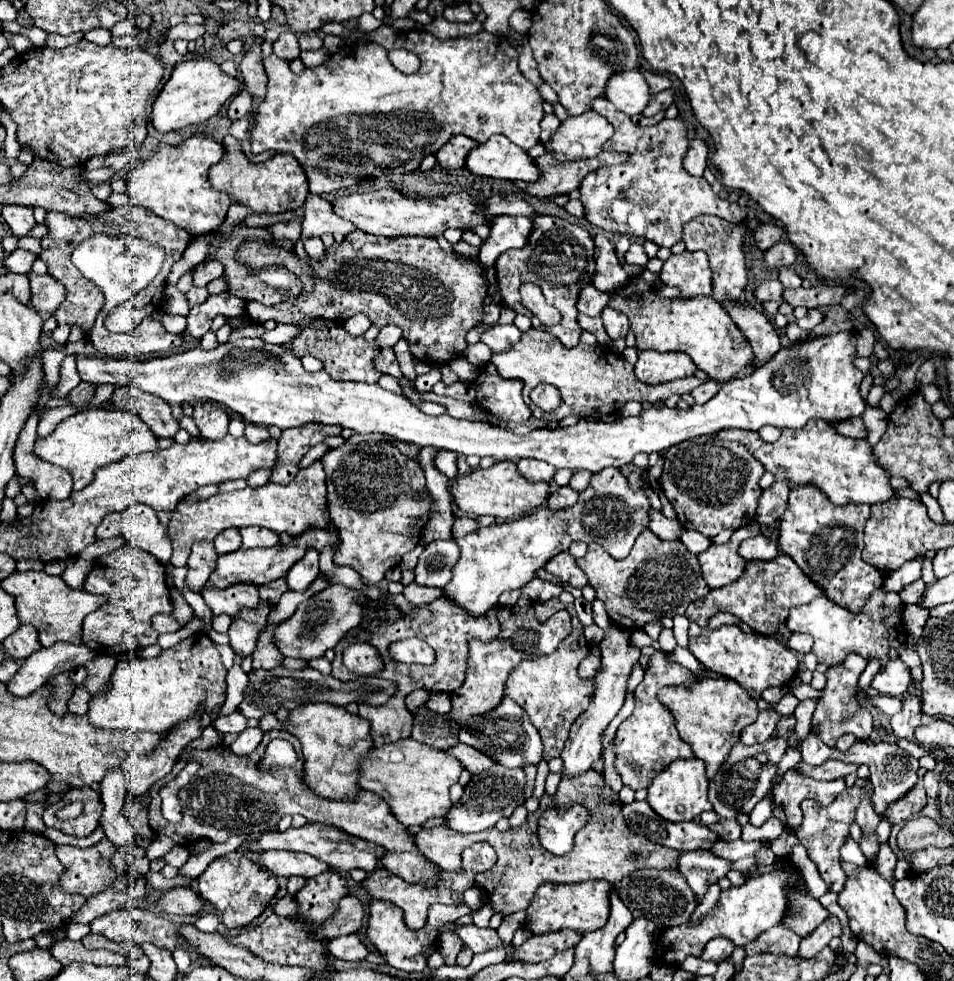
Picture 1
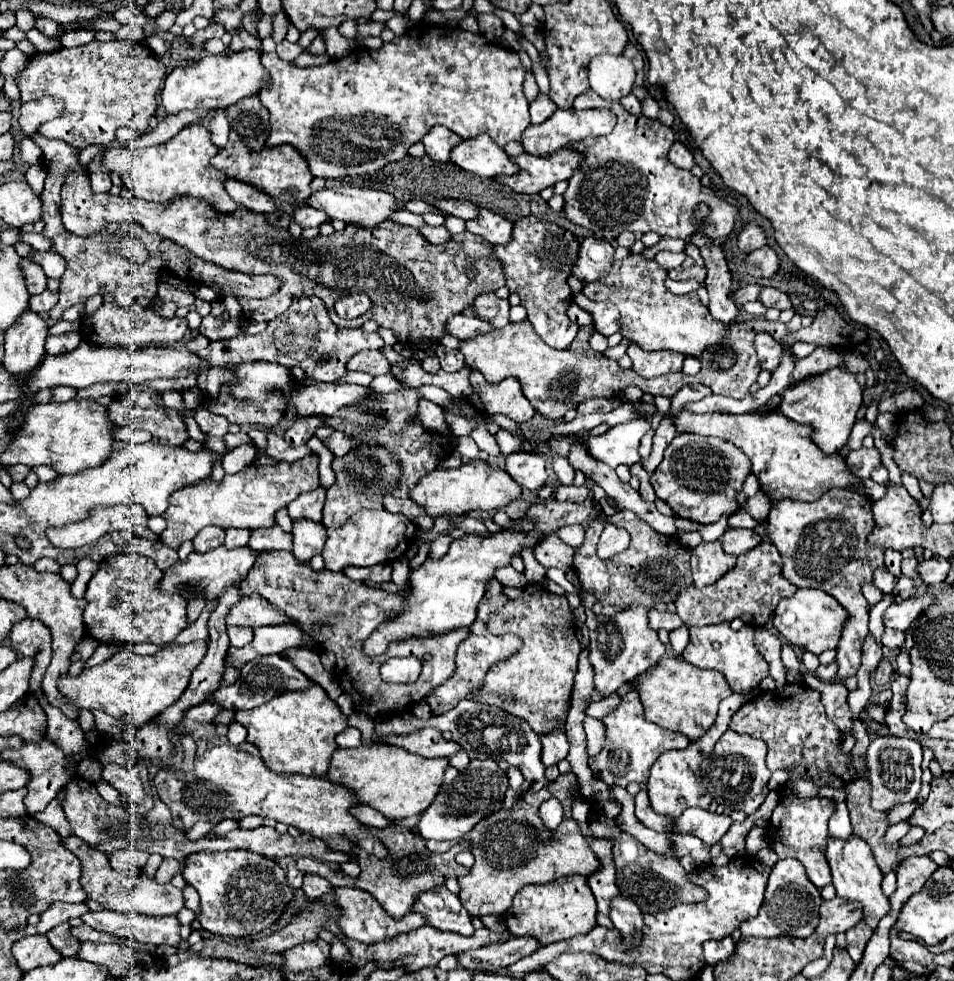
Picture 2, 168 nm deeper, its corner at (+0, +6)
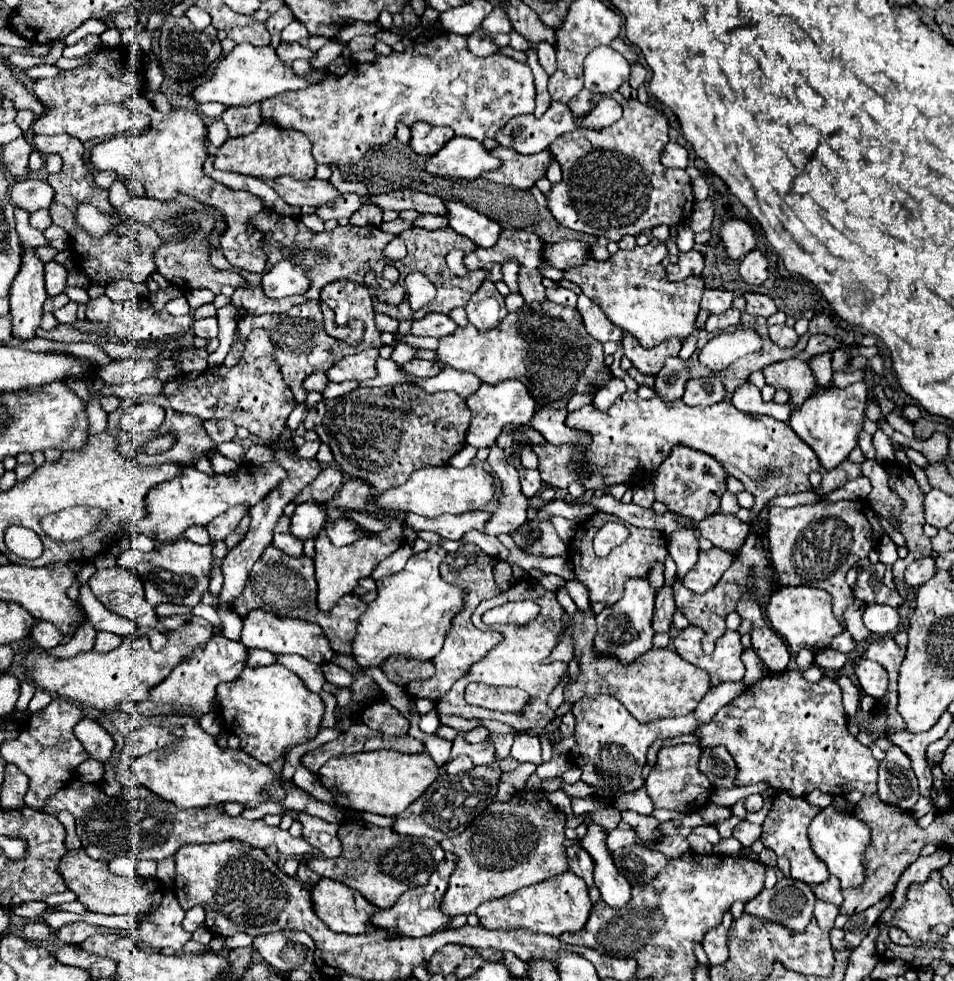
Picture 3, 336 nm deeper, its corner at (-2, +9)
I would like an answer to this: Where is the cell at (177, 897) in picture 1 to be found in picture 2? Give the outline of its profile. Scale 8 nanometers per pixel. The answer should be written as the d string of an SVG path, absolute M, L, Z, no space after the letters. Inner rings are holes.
M70 836L64 840L66 848L72 850L82 866L80 884L90 900L100 902L106 910L116 910L122 914L146 914L146 916L168 916L178 914L178 910L184 906L182 892L174 888L172 884L158 884L152 878L146 878L140 870L134 872L114 872L108 864L106 854L100 850L90 848L86 842L82 842L78 836Z

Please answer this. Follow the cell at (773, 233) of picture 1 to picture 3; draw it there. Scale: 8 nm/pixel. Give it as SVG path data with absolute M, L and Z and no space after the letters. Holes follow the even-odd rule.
M730 219L720 229L722 243L730 259L744 259L756 247L756 237L752 227L742 219Z

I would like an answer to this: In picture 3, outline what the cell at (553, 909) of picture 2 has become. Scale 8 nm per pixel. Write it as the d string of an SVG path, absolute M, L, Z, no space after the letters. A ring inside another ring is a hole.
M570 871L552 877L548 881L542 881L538 885L530 885L524 889L518 889L512 895L506 895L496 901L482 903L476 909L476 915L480 919L480 925L488 929L508 929L508 927L526 927L536 933L560 937L562 933L576 933L584 923L588 921L588 915L592 911L592 901L588 895L586 883L572 875Z

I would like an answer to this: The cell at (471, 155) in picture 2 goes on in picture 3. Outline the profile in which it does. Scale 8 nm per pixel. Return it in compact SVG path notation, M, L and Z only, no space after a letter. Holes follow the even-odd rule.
M454 137L450 139L442 151L432 155L426 163L426 171L440 177L456 177L456 179L476 179L484 171L492 171L500 167L500 159L494 157L480 141Z

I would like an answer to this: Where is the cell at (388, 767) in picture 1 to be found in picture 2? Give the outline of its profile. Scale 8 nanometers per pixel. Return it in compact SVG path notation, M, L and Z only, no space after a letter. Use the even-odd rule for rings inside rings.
M370 744L358 748L338 748L332 754L330 768L324 774L324 778L328 782L350 788L352 792L356 792L358 802L372 806L386 818L406 818L422 814L422 810L430 806L434 794L438 794L446 766L446 758L428 760L410 754L402 748L392 748L388 744Z

